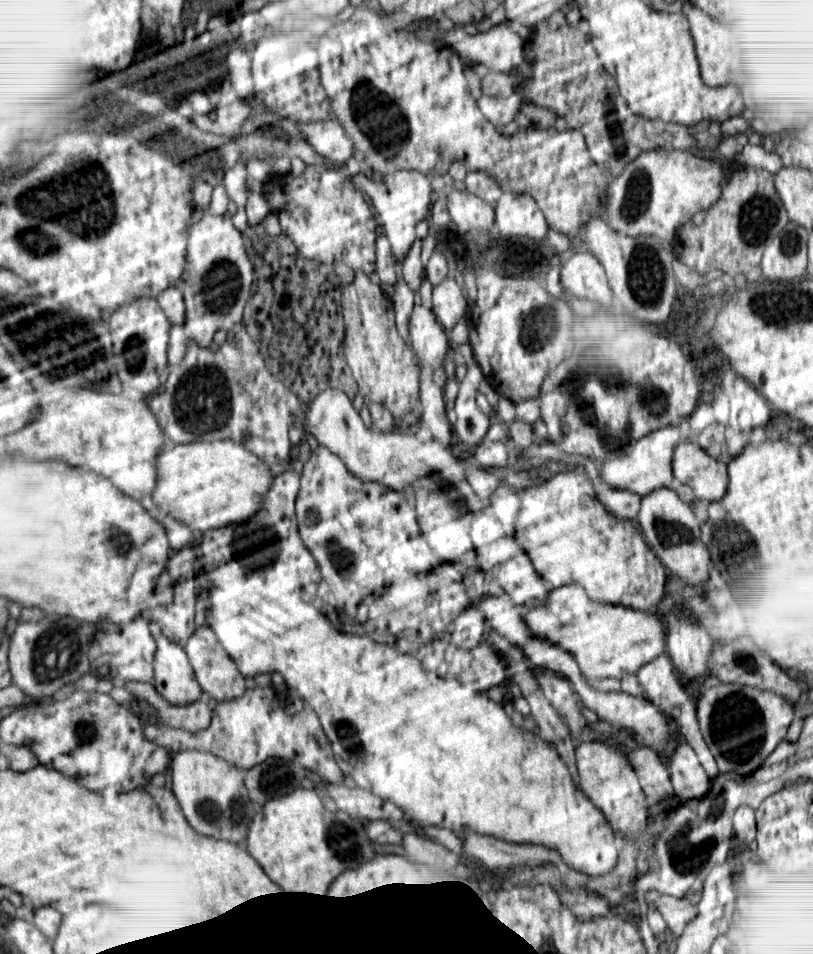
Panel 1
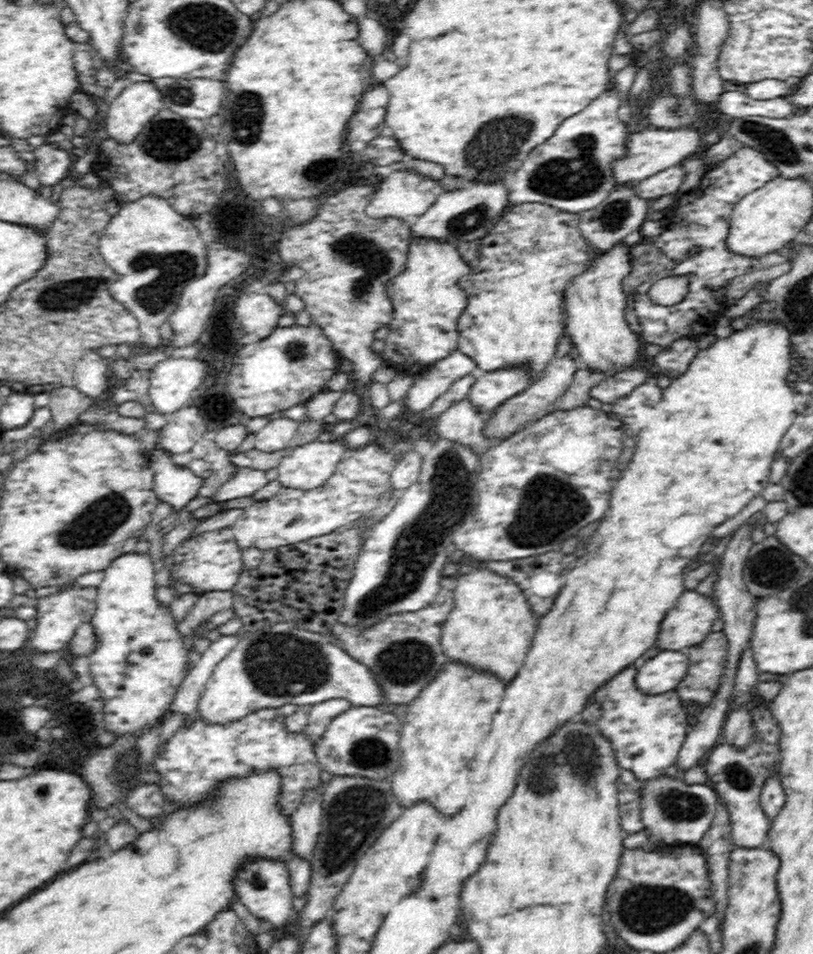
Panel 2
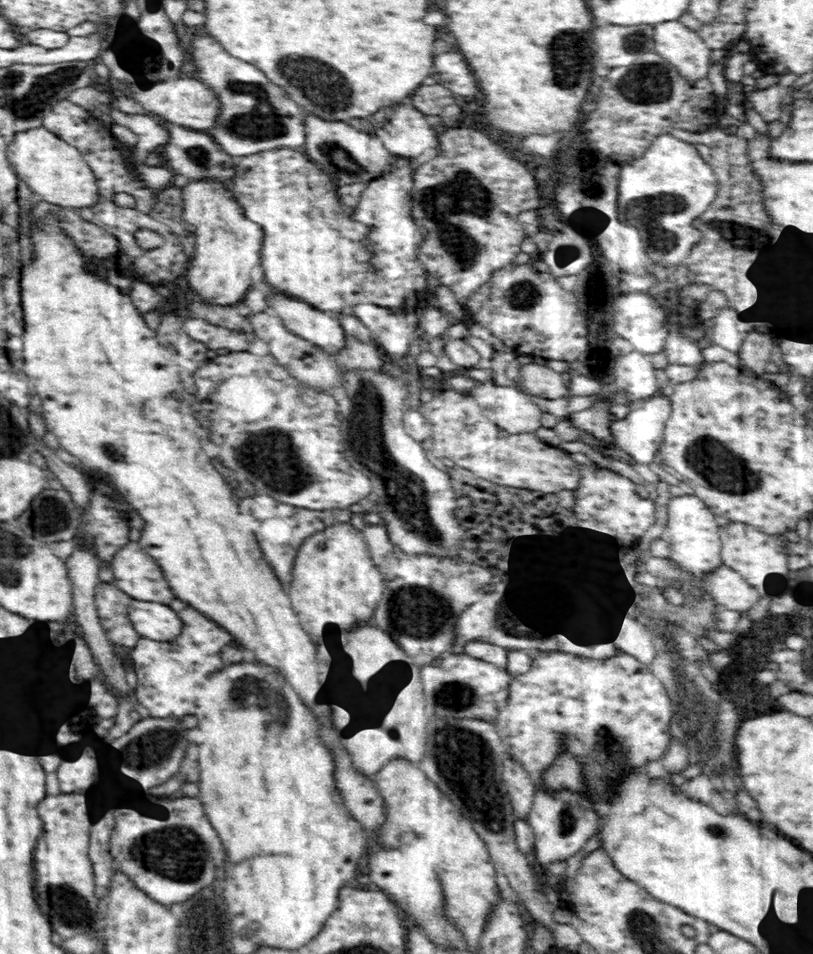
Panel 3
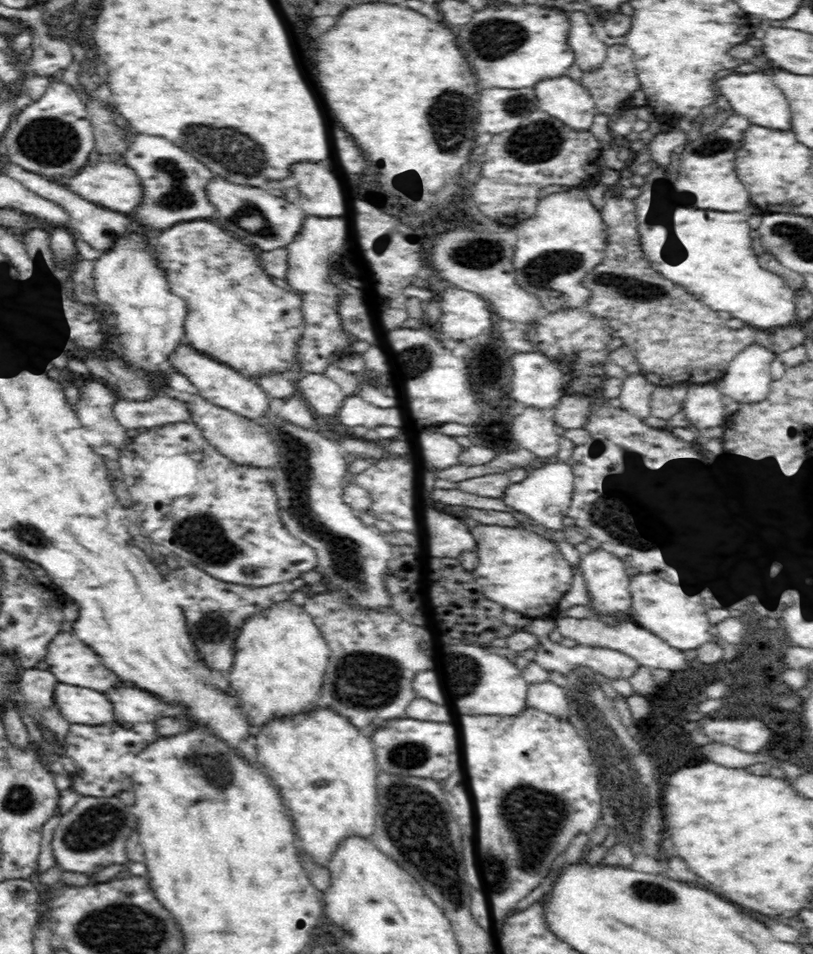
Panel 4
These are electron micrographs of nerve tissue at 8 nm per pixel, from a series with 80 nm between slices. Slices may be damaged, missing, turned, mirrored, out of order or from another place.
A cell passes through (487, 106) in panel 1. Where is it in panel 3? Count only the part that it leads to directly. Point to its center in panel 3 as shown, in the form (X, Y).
(731, 331)

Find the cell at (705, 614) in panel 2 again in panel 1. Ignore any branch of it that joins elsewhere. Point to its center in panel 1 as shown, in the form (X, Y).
(219, 676)

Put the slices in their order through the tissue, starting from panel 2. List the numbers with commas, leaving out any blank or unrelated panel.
2, 3, 4, 1

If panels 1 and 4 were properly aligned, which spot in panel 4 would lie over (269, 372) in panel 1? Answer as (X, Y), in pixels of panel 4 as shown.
(403, 614)

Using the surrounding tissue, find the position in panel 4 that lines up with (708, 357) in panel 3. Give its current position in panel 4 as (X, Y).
(610, 417)

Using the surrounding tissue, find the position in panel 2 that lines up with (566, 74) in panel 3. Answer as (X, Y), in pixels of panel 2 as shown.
(250, 126)

